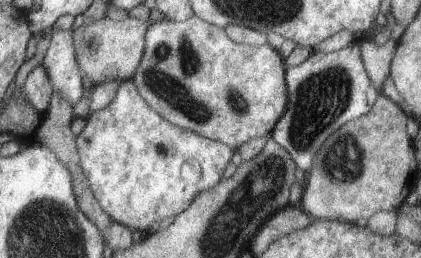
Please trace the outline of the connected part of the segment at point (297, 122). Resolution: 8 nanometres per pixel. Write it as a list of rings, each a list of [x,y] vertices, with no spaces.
[[[355,42],[332,53],[313,52],[304,64],[287,68],[285,75],[289,101],[270,135],[307,174],[324,140],[346,122],[370,112],[380,92],[372,84]]]

